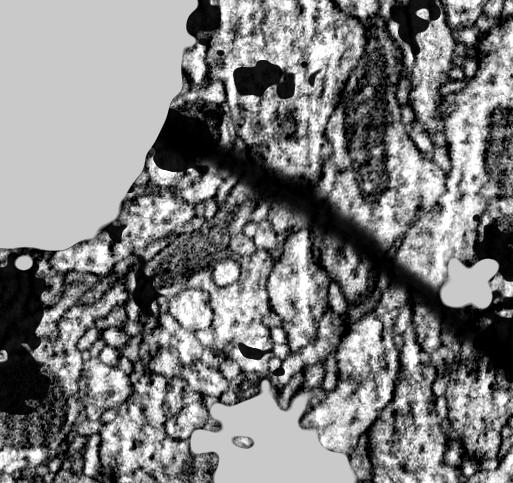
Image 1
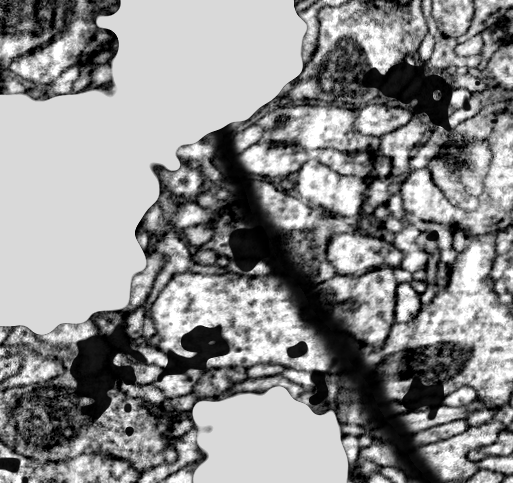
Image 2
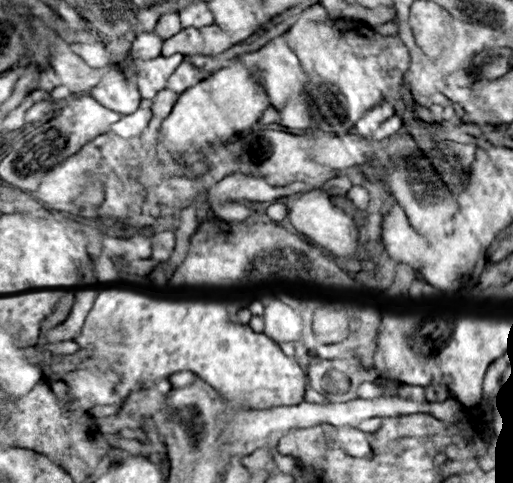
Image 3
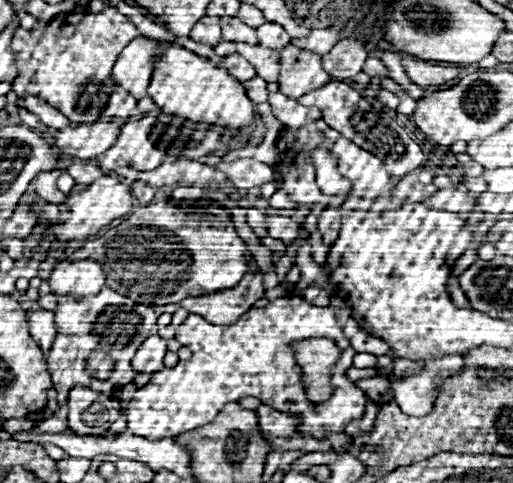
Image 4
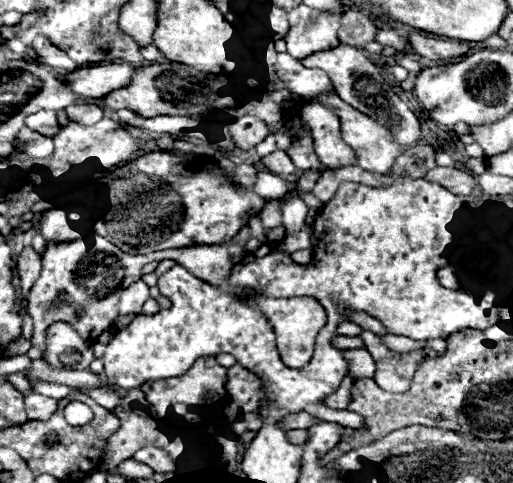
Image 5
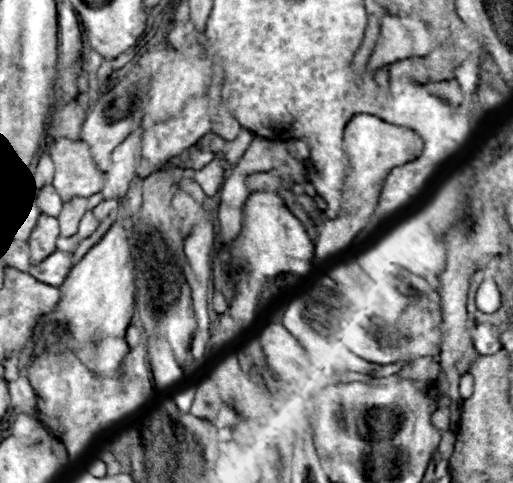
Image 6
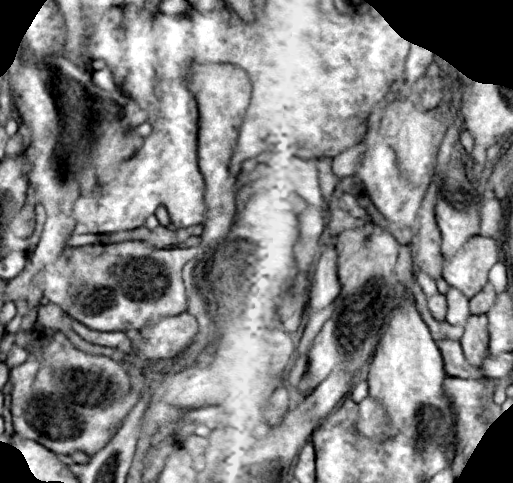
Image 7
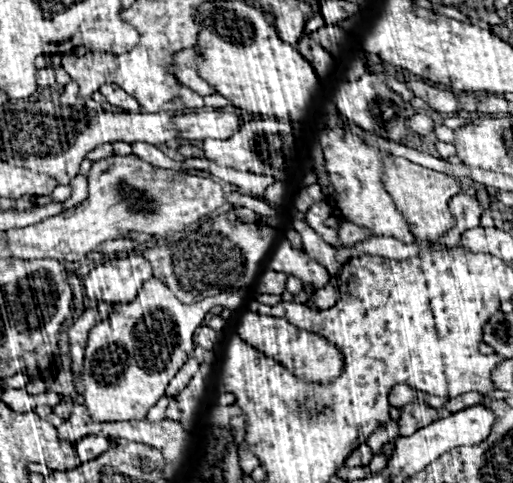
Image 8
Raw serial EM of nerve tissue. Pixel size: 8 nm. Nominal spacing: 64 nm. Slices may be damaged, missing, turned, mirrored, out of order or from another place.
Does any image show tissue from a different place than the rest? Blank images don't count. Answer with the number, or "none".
1

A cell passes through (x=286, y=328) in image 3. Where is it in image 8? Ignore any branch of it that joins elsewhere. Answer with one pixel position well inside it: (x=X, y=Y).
(x=208, y=338)

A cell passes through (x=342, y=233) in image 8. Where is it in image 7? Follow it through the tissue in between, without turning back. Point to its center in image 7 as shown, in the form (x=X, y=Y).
(x=344, y=163)

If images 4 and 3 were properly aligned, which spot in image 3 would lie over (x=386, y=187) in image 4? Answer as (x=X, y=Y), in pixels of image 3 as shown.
(x=36, y=199)

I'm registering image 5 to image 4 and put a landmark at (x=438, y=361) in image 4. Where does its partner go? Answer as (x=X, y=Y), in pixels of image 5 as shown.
(x=417, y=337)

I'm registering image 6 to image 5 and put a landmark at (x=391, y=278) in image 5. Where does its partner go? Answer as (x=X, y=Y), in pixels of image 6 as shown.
(x=306, y=49)

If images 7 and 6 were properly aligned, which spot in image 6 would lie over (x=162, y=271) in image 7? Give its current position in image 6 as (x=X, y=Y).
(x=319, y=297)

